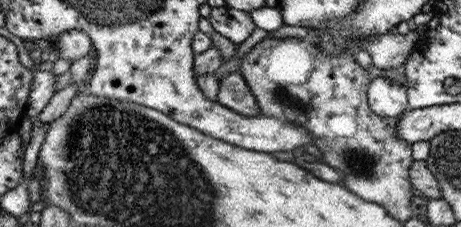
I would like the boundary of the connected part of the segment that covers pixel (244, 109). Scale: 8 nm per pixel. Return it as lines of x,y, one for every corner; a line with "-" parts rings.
232,73
220,81
217,101
242,116
258,116
261,110
244,77

